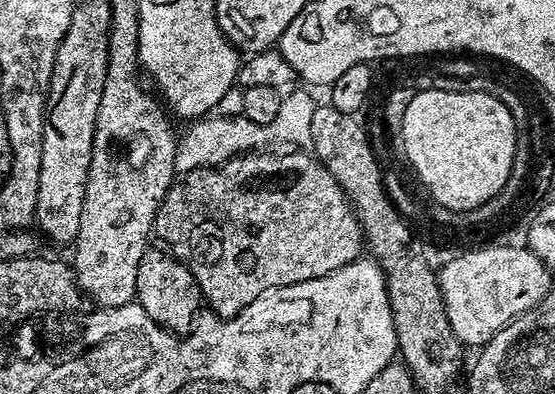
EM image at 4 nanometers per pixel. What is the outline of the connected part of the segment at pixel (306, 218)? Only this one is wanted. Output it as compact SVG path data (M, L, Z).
M295 148L292 154L263 154L267 152L248 152L222 162L219 166L203 166L200 170L188 170L182 176L176 177L167 190L163 203L155 214L153 227L154 237L160 238L162 245L170 253L174 254L181 262L186 262L187 267L193 272L193 276L199 285L199 293L204 299L211 301L210 309L220 318L234 318L261 292L265 292L274 286L288 286L289 284L301 284L305 280L317 280L321 276L329 276L337 272L345 264L355 262L365 250L363 229L359 226L359 218L351 209L351 202L347 193L339 187L339 182L328 172L327 167L315 157L314 153L302 154L302 149Z

